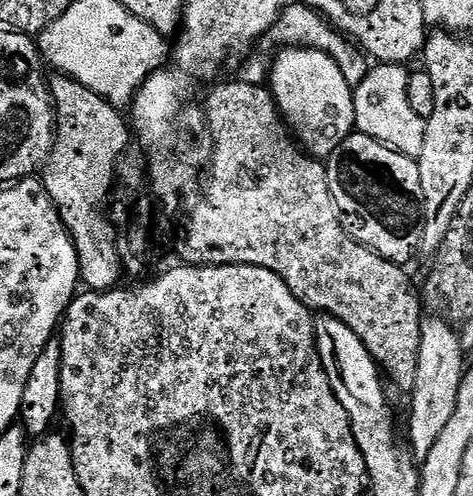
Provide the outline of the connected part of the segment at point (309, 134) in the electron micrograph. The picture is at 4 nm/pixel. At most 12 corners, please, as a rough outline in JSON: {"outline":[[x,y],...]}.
{"outline":[[326,52],[275,56],[270,90],[315,159],[353,134],[353,88]]}

